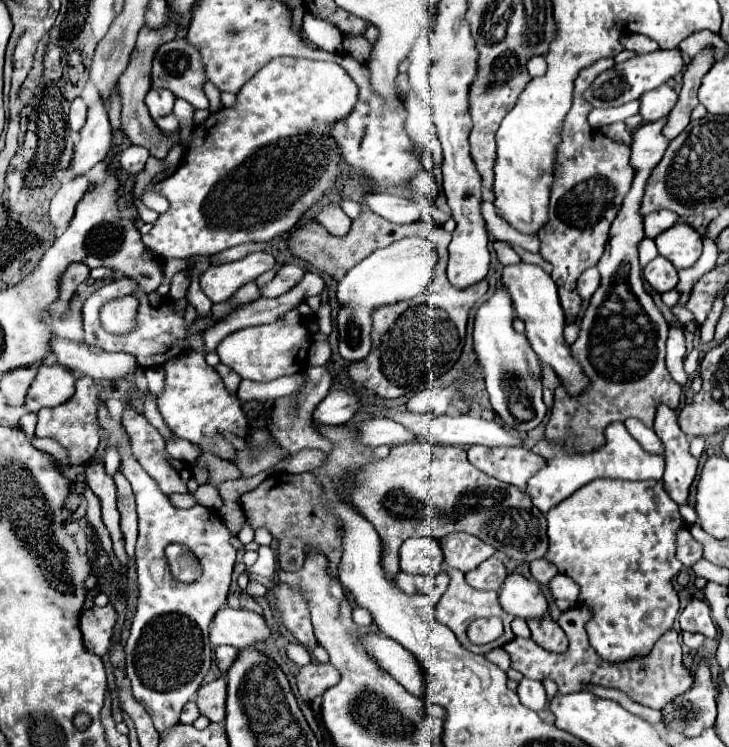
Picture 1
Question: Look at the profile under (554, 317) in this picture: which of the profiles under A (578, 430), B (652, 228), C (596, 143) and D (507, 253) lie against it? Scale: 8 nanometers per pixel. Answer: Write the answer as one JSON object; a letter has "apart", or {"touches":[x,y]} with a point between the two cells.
{"A":{"touches":[585,374]},"B":"apart","C":{"touches":[558,297]},"D":{"touches":[512,264]}}

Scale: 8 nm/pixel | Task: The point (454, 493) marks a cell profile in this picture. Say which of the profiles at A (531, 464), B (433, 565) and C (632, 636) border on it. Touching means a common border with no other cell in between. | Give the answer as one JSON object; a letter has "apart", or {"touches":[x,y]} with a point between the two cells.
{"A":{"touches":[490,475]},"B":{"touches":[411,537]},"C":{"touches":[546,535]}}

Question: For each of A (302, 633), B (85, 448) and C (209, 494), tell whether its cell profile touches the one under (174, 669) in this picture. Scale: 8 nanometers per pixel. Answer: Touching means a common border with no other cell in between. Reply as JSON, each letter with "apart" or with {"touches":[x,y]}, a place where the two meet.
{"A":"apart","B":{"touches":[97,419]},"C":{"touches":[208,508]}}

